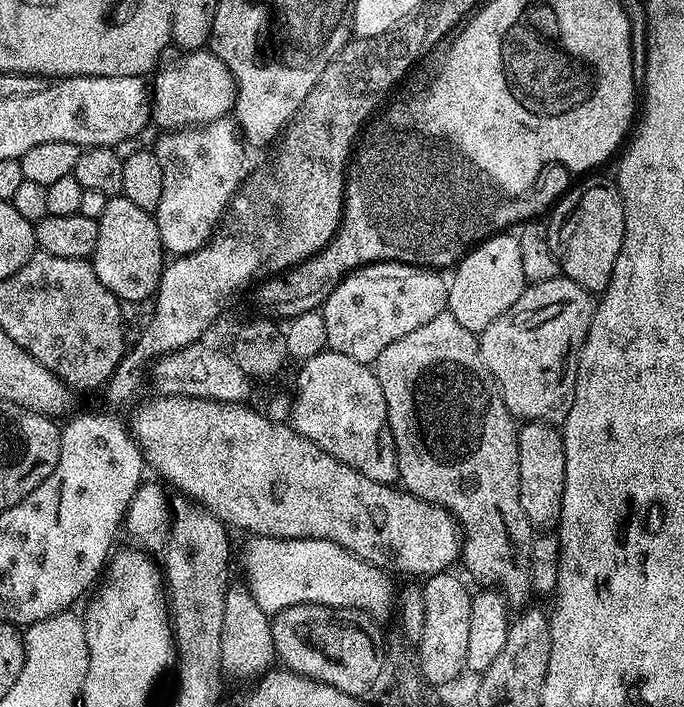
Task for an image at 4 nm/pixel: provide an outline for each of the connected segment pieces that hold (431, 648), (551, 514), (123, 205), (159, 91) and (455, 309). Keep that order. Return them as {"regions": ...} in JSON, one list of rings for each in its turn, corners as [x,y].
{"regions":[[[[451,571],[439,572],[423,581],[424,625],[418,629],[418,667],[429,684],[458,678],[466,668],[466,645],[470,634],[470,602],[473,593]]],[[[524,422],[518,428],[518,498],[533,529],[552,530],[560,523],[562,494],[566,490],[566,450],[559,427]]],[[[123,194],[107,197],[105,209],[99,219],[98,242],[94,246],[90,263],[98,282],[106,286],[121,302],[144,300],[153,295],[160,286],[160,275],[164,273],[166,253],[158,234],[155,215],[142,206],[134,206]]],[[[188,50],[166,64],[155,73],[156,85],[153,83],[150,88],[152,120],[157,129],[175,130],[209,124],[225,119],[235,109],[236,79],[230,74],[226,62],[211,50]]],[[[497,234],[481,240],[455,265],[452,273],[448,284],[447,311],[473,334],[484,332],[494,318],[502,318],[502,314],[506,314],[506,310],[518,302],[526,287],[522,274],[522,254],[512,234]]]]}

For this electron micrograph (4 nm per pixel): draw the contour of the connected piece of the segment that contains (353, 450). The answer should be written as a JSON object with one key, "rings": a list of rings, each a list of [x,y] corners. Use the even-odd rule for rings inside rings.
{"rings":[[[329,348],[318,353],[314,358],[303,361],[302,368],[304,370],[300,374],[300,382],[304,385],[304,400],[293,401],[290,417],[293,428],[331,457],[344,462],[352,469],[357,469],[376,482],[393,485],[399,479],[396,447],[393,432],[388,426],[385,395],[375,371],[369,365],[349,358],[346,354],[338,354]]]}

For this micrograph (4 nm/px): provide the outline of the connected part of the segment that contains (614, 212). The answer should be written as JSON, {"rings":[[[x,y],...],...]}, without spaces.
{"rings":[[[592,174],[579,182],[573,183],[572,187],[557,199],[551,209],[551,212],[553,211],[552,217],[547,217],[546,223],[550,250],[554,254],[563,276],[567,280],[578,282],[578,286],[582,286],[590,293],[603,294],[614,274],[614,262],[618,262],[618,250],[622,250],[624,207],[615,179],[608,177],[607,180],[604,176],[596,175],[600,174]]]}

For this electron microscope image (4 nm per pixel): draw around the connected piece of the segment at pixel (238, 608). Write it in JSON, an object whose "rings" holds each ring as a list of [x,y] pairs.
{"rings":[[[229,587],[225,594],[225,614],[222,623],[221,666],[223,675],[236,680],[255,681],[277,663],[278,657],[274,646],[274,634],[269,613],[254,602],[247,587]]]}

